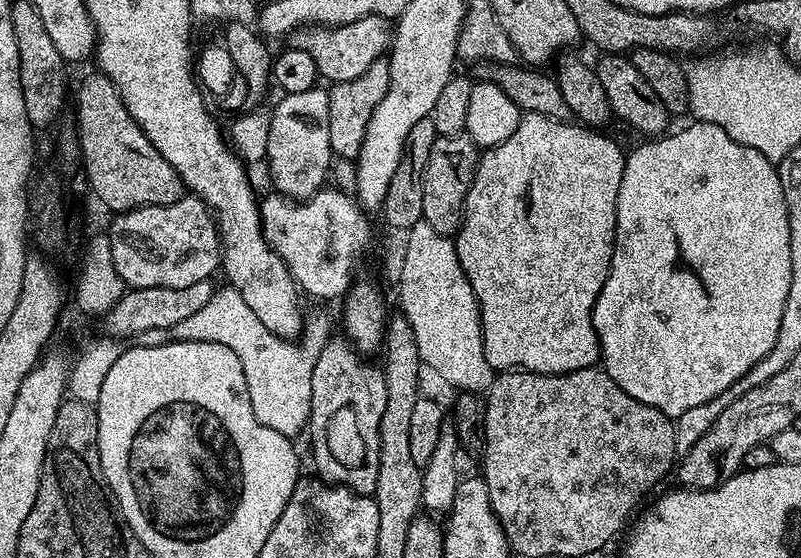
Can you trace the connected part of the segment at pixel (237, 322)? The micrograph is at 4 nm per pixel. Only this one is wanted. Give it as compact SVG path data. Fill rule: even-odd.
M224 286L224 289L213 291L210 302L206 302L202 313L204 320L203 339L210 342L218 342L222 346L230 346L234 354L238 354L238 362L242 362L242 370L246 374L246 386L250 390L250 406L254 406L254 414L262 426L270 426L270 430L278 430L278 434L289 438L296 438L299 432L303 433L308 426L310 418L310 374L314 374L314 362L318 362L318 354L322 354L322 346L333 335L332 324L324 316L316 316L307 321L302 333L301 342L293 342L278 338L262 326L262 321L246 302L231 286Z

